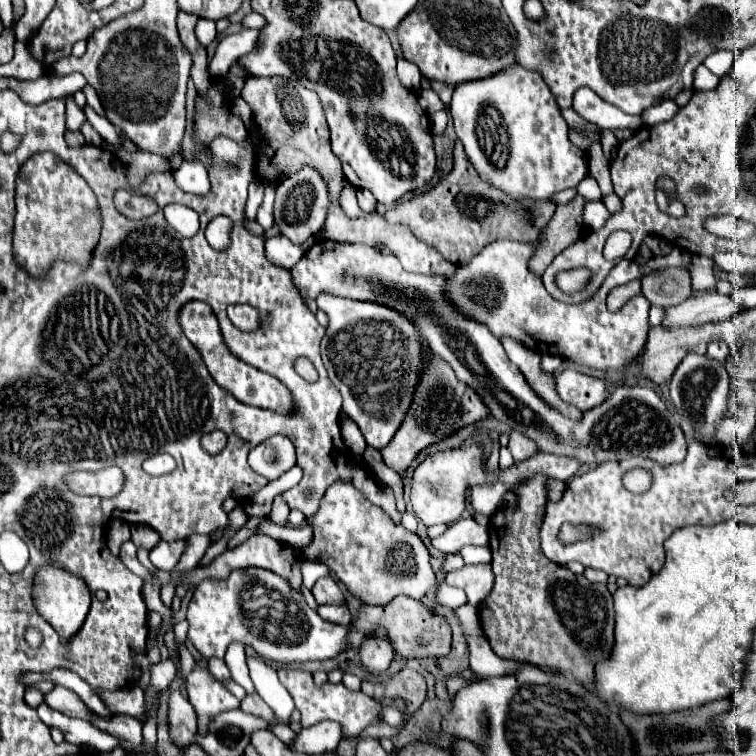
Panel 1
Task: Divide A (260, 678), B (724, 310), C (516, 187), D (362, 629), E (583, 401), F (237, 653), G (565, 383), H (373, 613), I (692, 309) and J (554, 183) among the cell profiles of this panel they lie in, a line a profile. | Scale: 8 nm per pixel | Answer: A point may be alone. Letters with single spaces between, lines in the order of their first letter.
A
B I
C J
D H
E G
F

